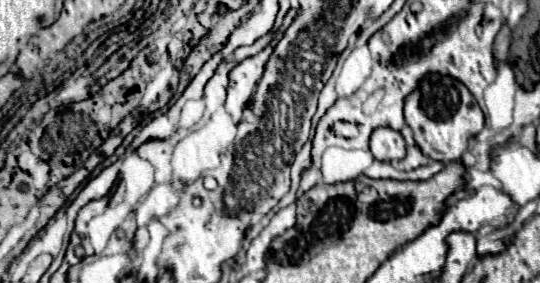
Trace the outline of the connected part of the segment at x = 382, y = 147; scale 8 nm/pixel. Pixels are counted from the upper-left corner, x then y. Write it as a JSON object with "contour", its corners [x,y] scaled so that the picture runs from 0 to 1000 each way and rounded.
{"contour":[[[696,452],[685,481],[685,537],[696,565],[737,572],[752,544],[752,502],[741,466],[726,452]]]}

